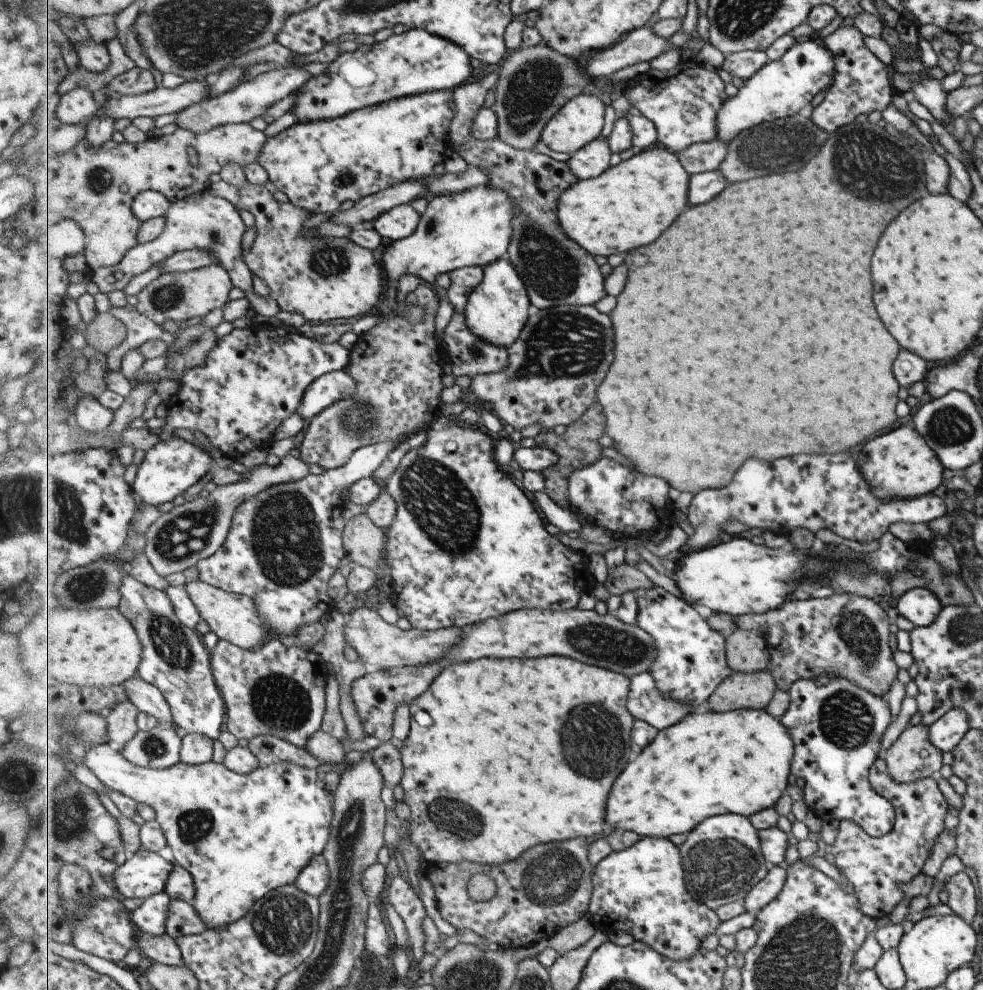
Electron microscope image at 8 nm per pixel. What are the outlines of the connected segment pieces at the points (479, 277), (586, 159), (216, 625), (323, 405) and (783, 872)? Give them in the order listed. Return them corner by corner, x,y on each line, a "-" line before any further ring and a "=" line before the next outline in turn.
465,267
451,274
452,285
447,290
447,299
454,314
465,313
469,299
476,288
484,282
484,268
=
595,139
587,147
580,148
566,162
580,179
601,176
610,166
613,151
608,139
=
200,578
193,582
184,583
184,586
197,605
202,620
206,620
212,628
212,632
220,636
221,639
245,650
251,650
251,648
259,646
263,642
265,634
270,632
264,623
264,618
260,616
258,604
250,596
224,591
222,588
206,583
=
346,370
324,374
305,391
298,413
311,420
338,400
352,397
356,388
355,379
=
782,865
774,866
747,895
745,904
749,912
759,912
763,907
773,902
782,893
787,879
788,869

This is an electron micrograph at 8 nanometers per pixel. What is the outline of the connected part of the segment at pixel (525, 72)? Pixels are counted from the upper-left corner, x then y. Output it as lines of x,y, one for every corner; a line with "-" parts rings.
545,43
534,47
523,46
510,52
494,86
496,101
492,109
498,116
498,138
510,147
533,150
549,121
570,100
583,95
587,84
587,72
576,59

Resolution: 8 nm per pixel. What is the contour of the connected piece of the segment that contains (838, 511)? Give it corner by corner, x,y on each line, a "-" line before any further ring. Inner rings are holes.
835,454
835,456
793,456
793,458
783,458
777,462
759,462
759,460
749,460
741,472
737,472
735,480
729,486
720,489
707,489
694,495
691,506
687,511
687,518
695,528
694,534
687,538
687,541
670,559
679,560
683,555
688,555
691,551
700,551
719,536
721,526
729,520
738,520
746,524
748,528
761,528
762,531
783,532
783,530
793,530
793,528
807,528
811,532
819,528
827,528
849,540
856,540
860,543
868,543
878,539
891,522
917,522
927,523
933,518
939,518
946,514
943,500
932,493
912,499
891,499
890,501
877,500
869,490
856,461
849,458
847,454

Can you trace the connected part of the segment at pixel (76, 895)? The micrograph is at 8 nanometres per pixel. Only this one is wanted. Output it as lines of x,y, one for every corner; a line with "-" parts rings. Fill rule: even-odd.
78,864
63,866
59,880
66,920
69,919
72,922
73,946
122,965
121,960
125,960
125,956
135,949
135,928
123,904
113,897
110,899
97,897
94,892
95,881
91,873

